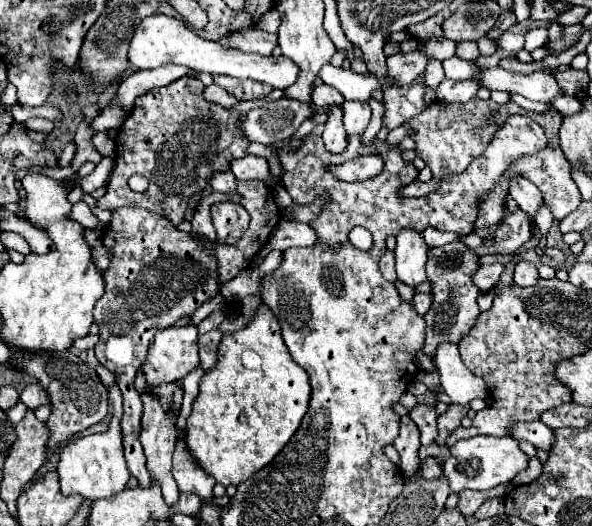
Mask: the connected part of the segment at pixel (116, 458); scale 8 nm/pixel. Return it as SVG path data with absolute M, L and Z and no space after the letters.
M117 384L111 386L109 400L112 404L112 419L109 430L103 434L91 434L91 436L77 436L69 440L59 456L59 482L61 482L61 492L65 496L69 494L81 494L83 498L109 498L111 494L121 492L127 486L129 480L129 470L123 458L123 444L121 444L121 417L123 416L122 394L117 388Z

